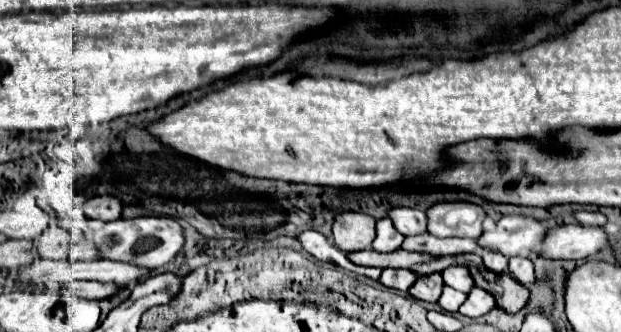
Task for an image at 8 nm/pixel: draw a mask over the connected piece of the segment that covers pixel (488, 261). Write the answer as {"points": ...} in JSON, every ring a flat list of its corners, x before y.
{"points":[[479,249,479,255,483,257,483,263,487,269,491,269,495,273,507,271,507,257,503,257,501,253,495,253,491,249]]}

